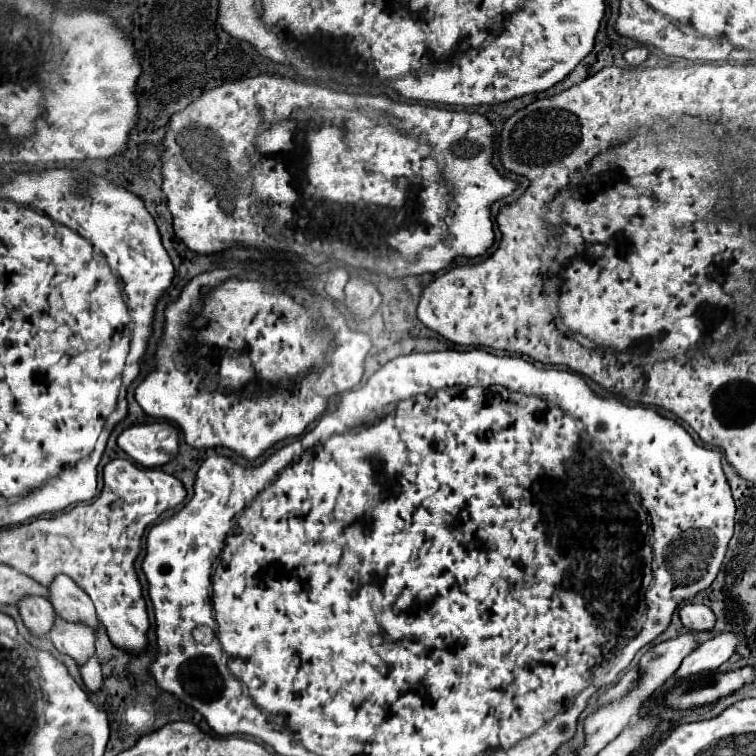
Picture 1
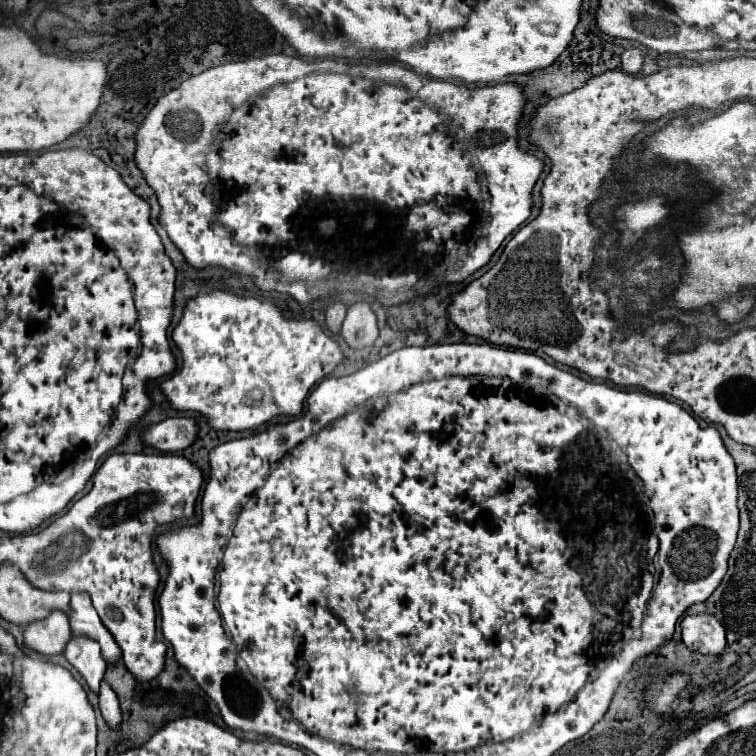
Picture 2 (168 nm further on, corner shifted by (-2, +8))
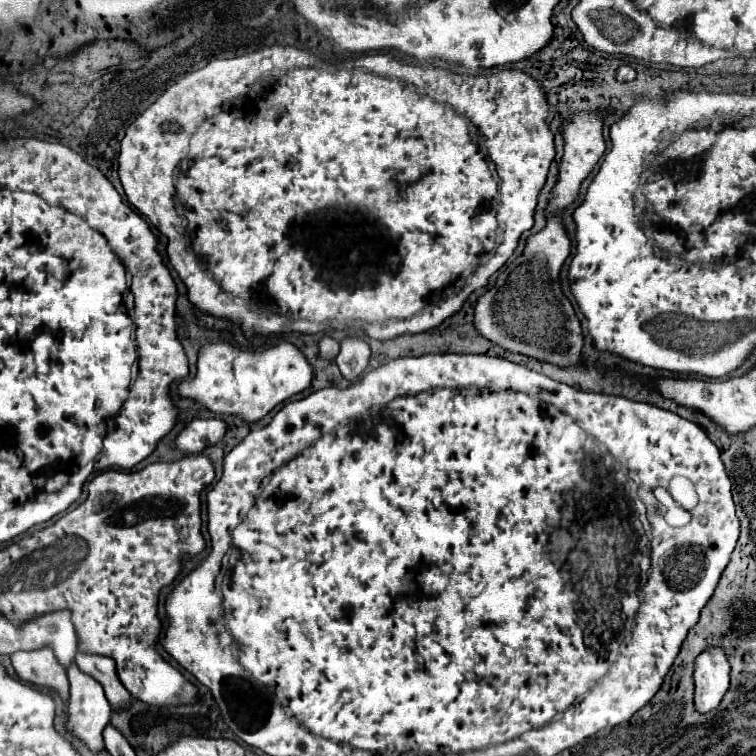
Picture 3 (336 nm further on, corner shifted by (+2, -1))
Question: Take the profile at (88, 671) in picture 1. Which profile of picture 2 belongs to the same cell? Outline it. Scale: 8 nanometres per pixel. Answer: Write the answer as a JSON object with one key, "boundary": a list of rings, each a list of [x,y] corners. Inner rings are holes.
{"boundary":[[[106,681],[100,683],[98,699],[100,699],[98,707],[100,707],[102,717],[106,719],[106,723],[110,727],[118,727],[120,721],[122,721],[122,713],[120,713],[120,707],[118,707],[118,697],[116,697],[116,693],[112,691],[112,687]]]}

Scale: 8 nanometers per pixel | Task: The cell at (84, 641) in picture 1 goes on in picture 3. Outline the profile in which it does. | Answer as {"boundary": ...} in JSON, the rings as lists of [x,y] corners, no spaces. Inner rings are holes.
{"boundary":[[[72,664],[68,668],[68,680],[70,680],[70,704],[68,704],[68,722],[66,730],[82,740],[92,752],[104,750],[102,732],[110,724],[112,708],[104,696],[104,690],[96,680],[90,676],[84,676]]]}

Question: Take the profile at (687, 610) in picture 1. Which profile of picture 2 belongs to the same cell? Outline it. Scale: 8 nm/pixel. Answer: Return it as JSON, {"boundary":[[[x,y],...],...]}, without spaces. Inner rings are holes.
{"boundary":[[[692,613],[682,619],[682,641],[690,651],[720,655],[724,651],[724,627],[710,613]]]}

